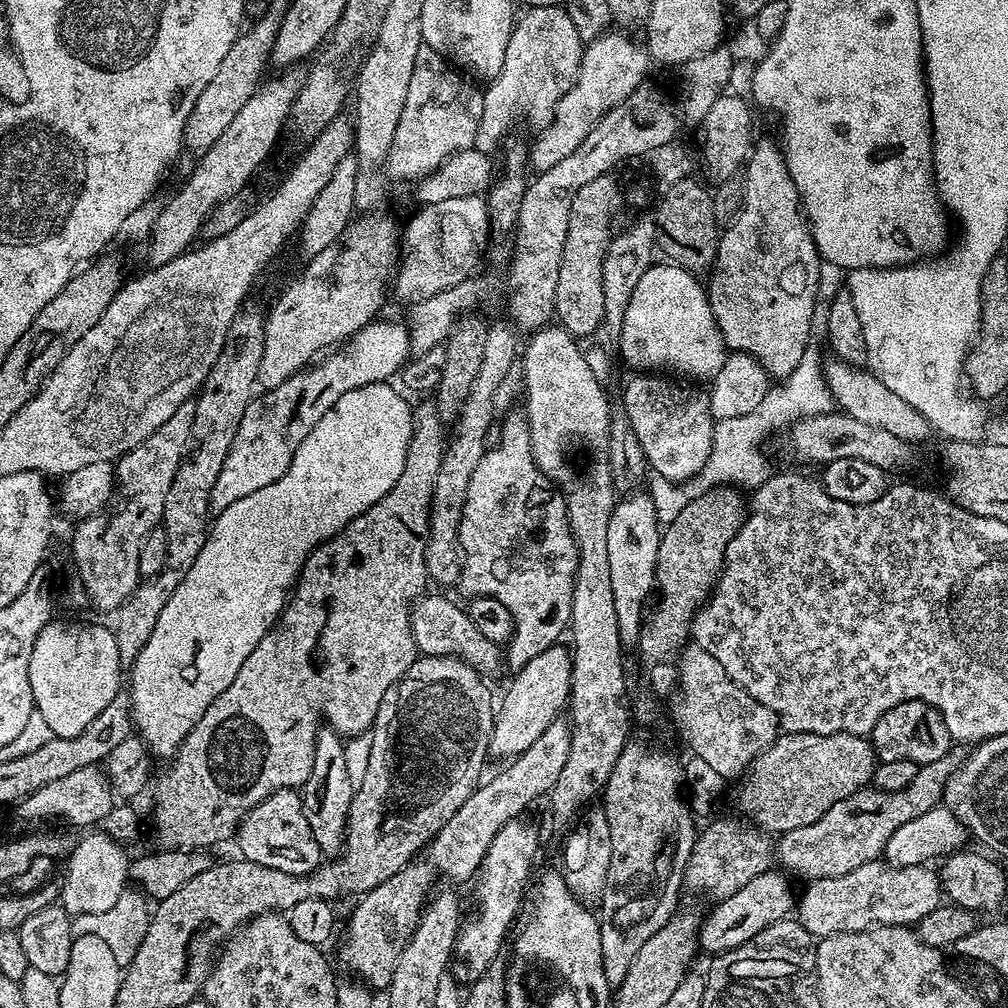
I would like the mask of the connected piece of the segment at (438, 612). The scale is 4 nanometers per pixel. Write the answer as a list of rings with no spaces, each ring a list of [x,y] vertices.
[[[425,594],[413,603],[408,618],[417,653],[426,656],[456,656],[465,660],[480,676],[491,678],[500,672],[502,648],[485,639],[474,627],[467,611],[444,596]]]

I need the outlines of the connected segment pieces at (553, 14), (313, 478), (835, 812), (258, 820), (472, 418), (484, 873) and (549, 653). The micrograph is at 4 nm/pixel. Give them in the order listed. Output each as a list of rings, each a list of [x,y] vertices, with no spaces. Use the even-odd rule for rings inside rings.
[[[559,5],[532,7],[525,13],[522,22],[517,21],[513,27],[501,73],[483,91],[482,118],[475,140],[495,140],[500,144],[496,136],[504,138],[516,118],[526,118],[527,126],[540,133],[550,126],[555,106],[570,85],[564,74],[574,76],[579,70],[584,42],[578,37],[567,9]]]
[[[388,382],[367,384],[358,390],[350,390],[346,394],[342,394],[342,398],[338,398],[338,402],[318,422],[318,426],[314,426],[314,430],[310,430],[310,434],[306,434],[302,446],[298,446],[298,450],[294,454],[292,464],[286,470],[286,474],[282,478],[278,478],[278,482],[274,482],[262,490],[254,490],[254,494],[250,494],[250,498],[238,498],[238,502],[234,502],[234,506],[226,506],[226,510],[222,510],[215,517],[216,521],[215,519],[211,521],[210,527],[199,545],[199,547],[201,546],[200,553],[196,557],[194,555],[191,557],[188,567],[183,569],[180,581],[172,589],[166,606],[162,606],[162,610],[158,614],[158,622],[154,626],[154,634],[150,634],[150,642],[146,642],[146,646],[142,646],[138,658],[131,661],[130,664],[130,668],[132,668],[130,715],[140,740],[152,752],[154,750],[160,756],[168,756],[167,758],[175,757],[176,753],[180,751],[180,743],[188,737],[190,730],[198,722],[198,718],[202,718],[202,714],[206,714],[210,702],[214,702],[214,698],[218,698],[218,694],[222,694],[222,690],[226,690],[226,686],[230,686],[230,682],[234,682],[238,670],[242,670],[245,656],[250,654],[250,650],[254,646],[258,646],[261,635],[280,619],[280,613],[284,611],[285,603],[293,591],[306,558],[318,545],[323,544],[331,536],[335,536],[354,518],[358,518],[366,509],[374,506],[374,502],[378,502],[378,498],[382,498],[392,489],[394,482],[398,482],[398,474],[402,474],[402,466],[406,462],[406,446],[410,442],[412,433],[412,408],[391,388],[392,386]]]
[[[947,755],[938,758],[938,762],[919,765],[914,782],[906,786],[906,790],[878,792],[870,786],[862,788],[850,794],[850,798],[834,802],[834,806],[830,806],[818,822],[783,833],[779,837],[780,845],[774,848],[775,859],[780,859],[779,867],[789,877],[797,876],[803,882],[811,882],[838,878],[842,874],[850,874],[850,870],[858,870],[858,866],[873,863],[883,853],[890,834],[894,834],[898,826],[906,826],[910,818],[926,814],[926,810],[937,807],[943,801],[948,778],[958,767],[957,761],[952,759],[951,755]]]
[[[283,788],[270,794],[262,802],[258,802],[244,815],[234,837],[240,843],[239,855],[250,862],[258,862],[258,866],[270,866],[270,870],[282,870],[286,874],[306,876],[315,868],[321,867],[322,853],[318,842],[314,842],[314,834],[310,834],[310,822],[306,822],[304,807],[300,801],[301,793],[291,788]]]
[[[495,322],[489,323],[488,333],[486,334],[486,347],[482,353],[482,366],[478,370],[478,374],[474,378],[474,386],[470,386],[470,394],[465,398],[464,404],[461,405],[459,411],[454,417],[454,423],[451,425],[450,435],[447,437],[444,445],[444,453],[442,454],[442,464],[438,466],[438,482],[434,482],[434,494],[432,495],[432,509],[430,510],[430,518],[428,519],[428,541],[426,542],[426,554],[424,555],[424,561],[426,562],[426,570],[428,571],[428,579],[433,585],[435,584],[452,584],[452,586],[459,585],[460,582],[460,571],[464,565],[464,551],[460,549],[460,523],[462,522],[462,506],[466,502],[466,490],[470,486],[470,474],[474,474],[474,469],[477,468],[478,462],[484,457],[486,451],[486,445],[489,443],[488,440],[488,427],[492,424],[492,403],[496,400],[496,395],[500,392],[500,383],[508,376],[508,371],[512,368],[512,363],[517,363],[518,360],[518,344],[516,348],[516,336],[517,333],[514,331],[511,323],[505,322],[505,324],[495,324]]]
[[[517,818],[506,822],[498,834],[494,834],[494,842],[490,842],[490,850],[486,850],[484,862],[480,866],[480,871],[475,877],[476,884],[476,905],[472,908],[472,913],[467,913],[466,919],[461,923],[456,941],[454,942],[450,973],[460,986],[471,986],[475,980],[482,978],[488,968],[497,963],[496,955],[500,952],[500,947],[505,947],[506,937],[509,935],[508,927],[512,924],[512,919],[516,916],[516,911],[520,908],[520,899],[524,896],[524,887],[528,884],[528,875],[532,872],[532,859],[536,856],[536,847],[540,844],[540,836],[536,833],[536,828],[532,824],[527,824],[524,818]]]
[[[553,646],[542,650],[542,654],[538,654],[538,658],[528,658],[523,661],[520,673],[512,680],[512,685],[508,688],[508,693],[504,696],[504,701],[499,701],[498,711],[495,713],[492,721],[492,733],[488,739],[488,755],[508,756],[504,758],[515,758],[521,756],[526,750],[530,750],[530,746],[534,746],[534,742],[538,742],[538,738],[542,738],[542,730],[546,730],[546,726],[551,724],[553,720],[561,715],[560,711],[565,711],[566,705],[570,700],[572,691],[572,657],[567,647]]]

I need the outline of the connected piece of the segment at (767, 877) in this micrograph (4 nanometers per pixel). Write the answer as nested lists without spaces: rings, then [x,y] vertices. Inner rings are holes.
[[[769,870],[758,874],[736,894],[731,894],[713,907],[716,909],[702,920],[698,928],[698,944],[701,949],[705,948],[706,951],[712,952],[711,954],[733,952],[735,948],[740,948],[746,942],[750,942],[754,934],[785,919],[791,913],[788,912],[791,908],[793,911],[794,896],[792,900],[792,892],[787,884],[789,881],[779,871],[776,871],[777,873],[775,871]]]

